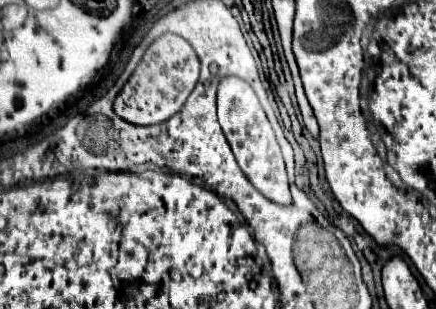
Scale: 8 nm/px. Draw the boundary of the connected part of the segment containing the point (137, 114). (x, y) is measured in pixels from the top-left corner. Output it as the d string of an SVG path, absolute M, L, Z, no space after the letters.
M173 33L161 35L143 55L129 83L115 99L115 113L135 125L163 123L181 110L199 77L199 59L193 47Z

